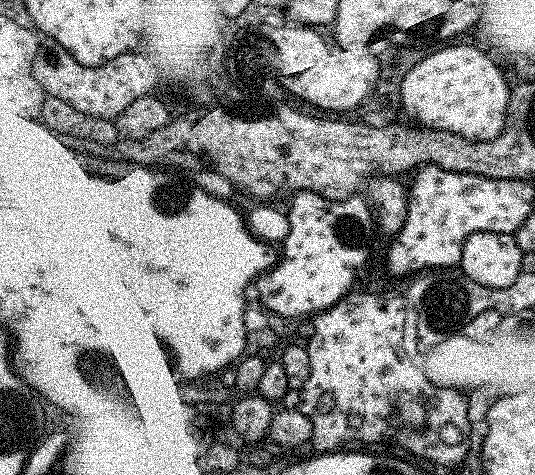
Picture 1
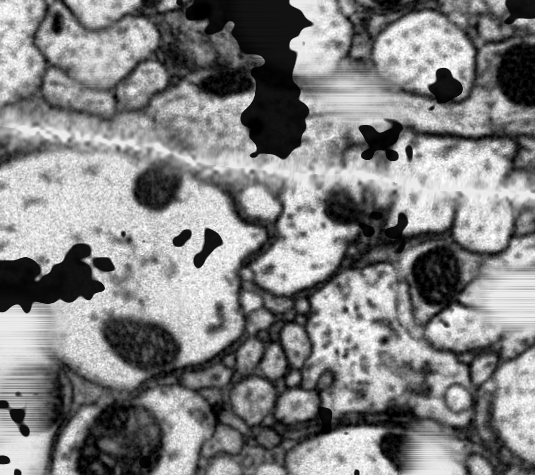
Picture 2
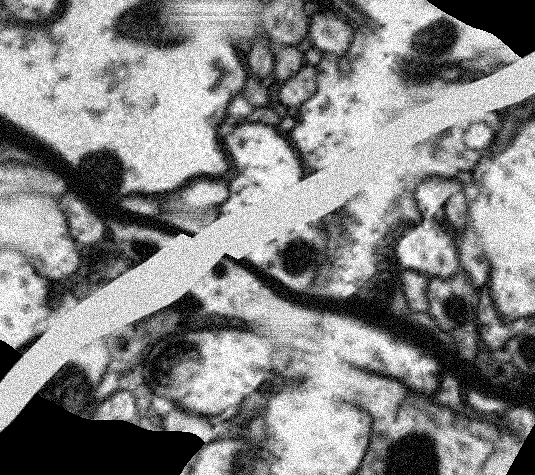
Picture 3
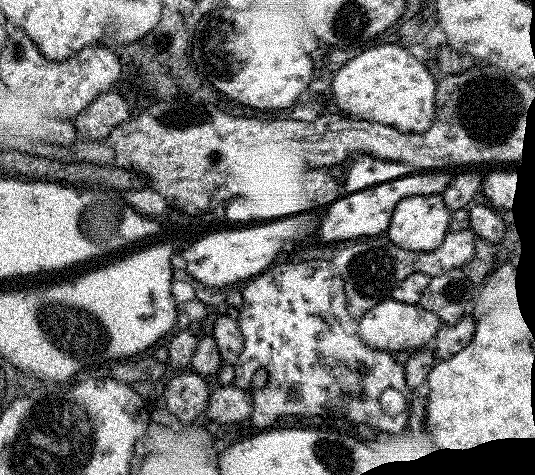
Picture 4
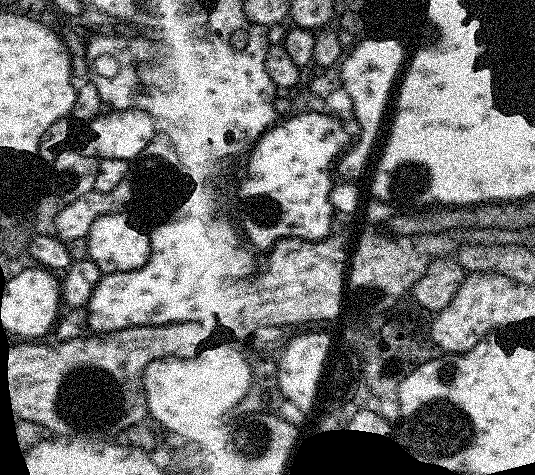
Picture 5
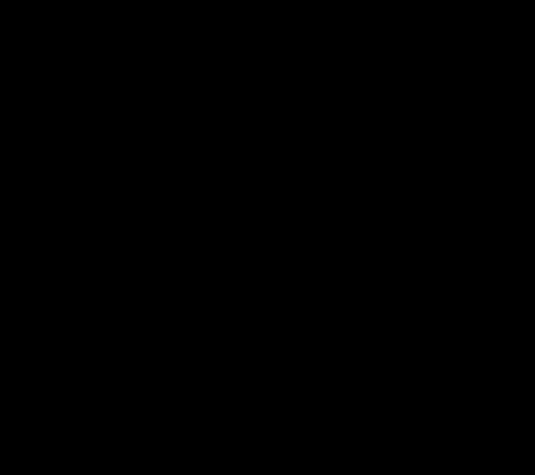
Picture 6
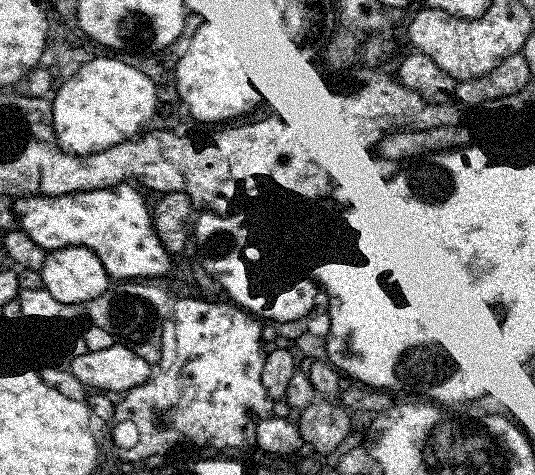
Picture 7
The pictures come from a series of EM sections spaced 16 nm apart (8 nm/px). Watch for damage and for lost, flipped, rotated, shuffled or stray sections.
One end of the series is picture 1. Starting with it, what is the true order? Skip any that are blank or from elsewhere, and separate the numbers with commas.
1, 5, 4, 2, 3, 7

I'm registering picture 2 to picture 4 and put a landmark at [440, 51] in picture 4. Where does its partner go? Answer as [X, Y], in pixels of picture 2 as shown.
[479, 19]

